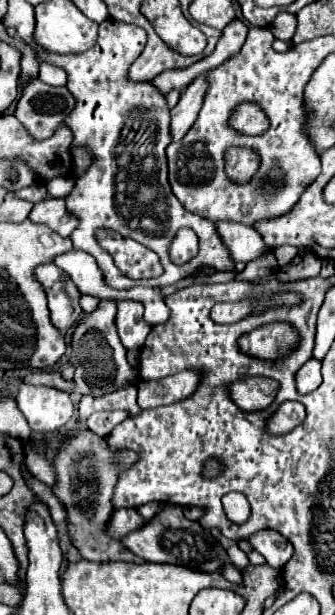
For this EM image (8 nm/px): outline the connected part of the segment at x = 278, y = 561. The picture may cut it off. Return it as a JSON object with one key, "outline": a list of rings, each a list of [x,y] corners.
{"outline":[[[261,530],[253,534],[249,542],[259,554],[265,556],[267,564],[273,568],[283,568],[283,564],[287,564],[287,560],[291,560],[293,556],[293,544],[287,538],[283,538],[279,532]]]}

